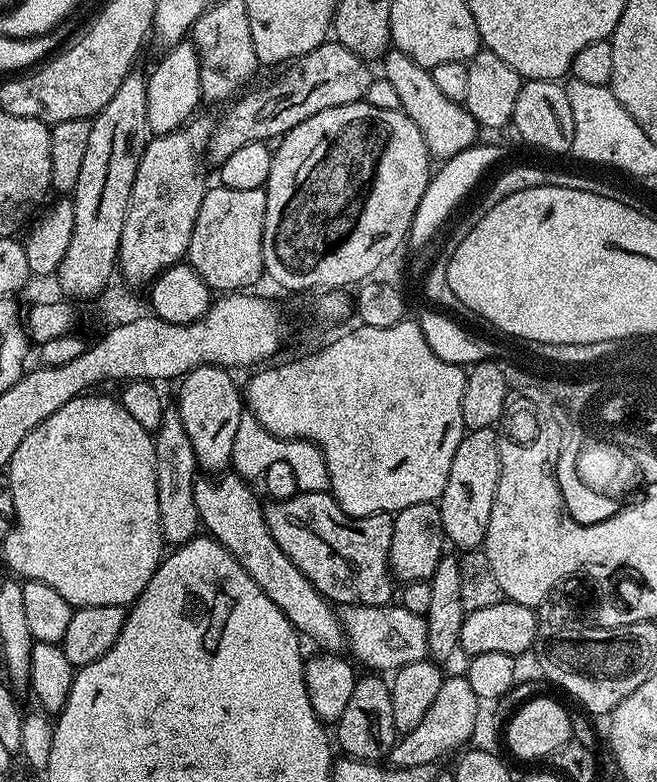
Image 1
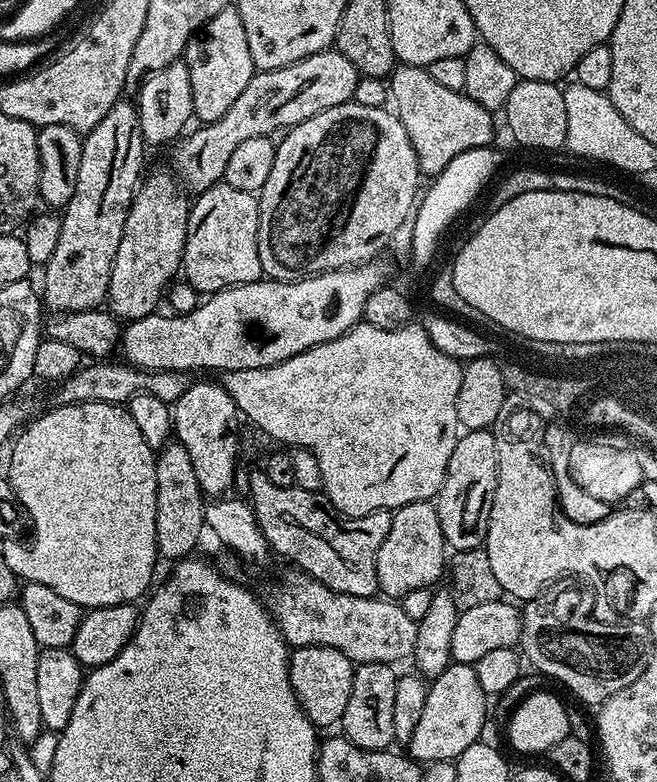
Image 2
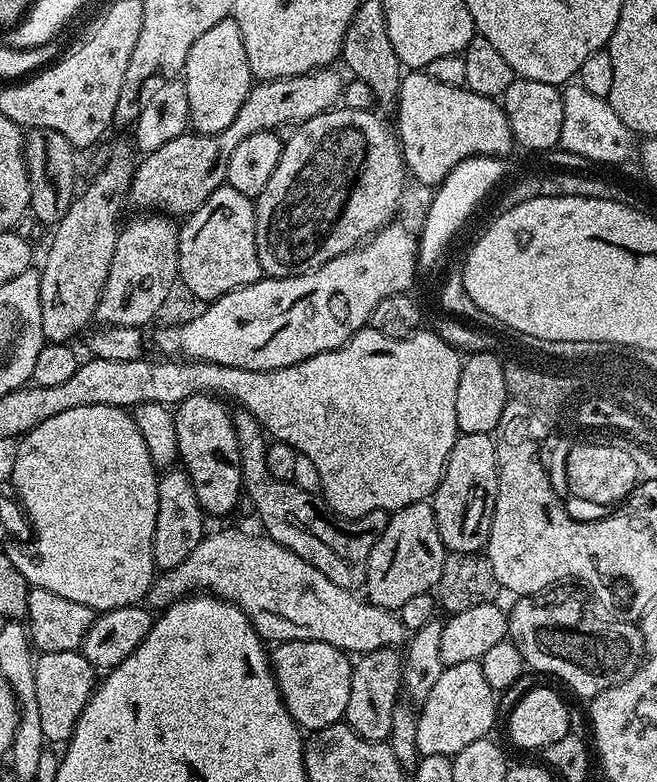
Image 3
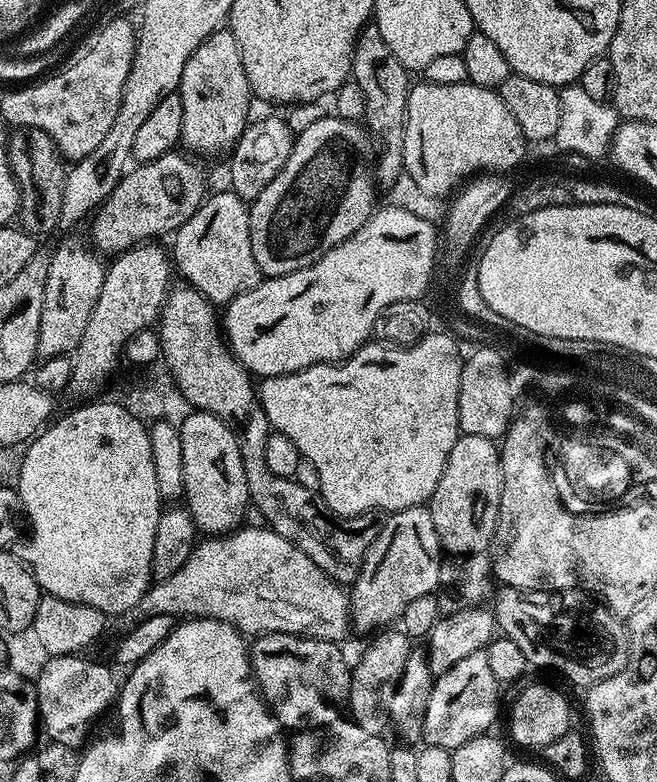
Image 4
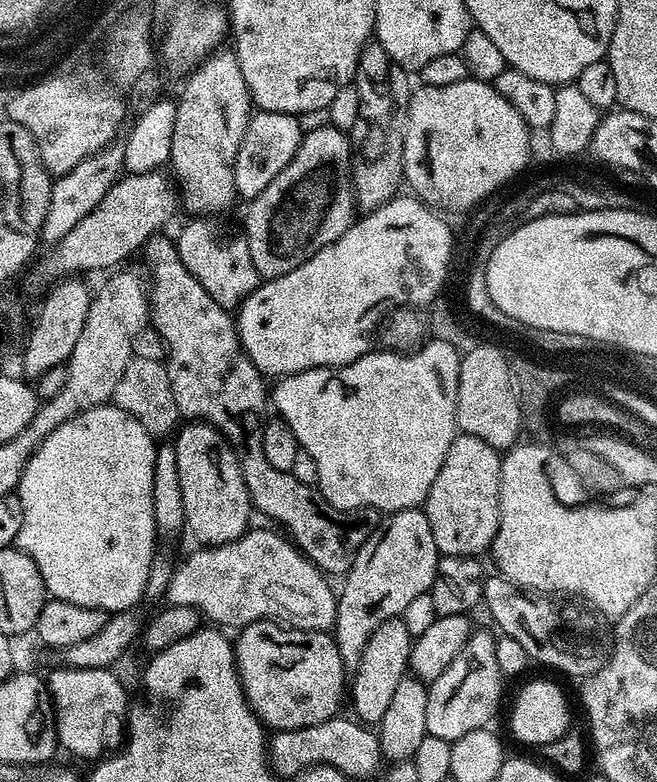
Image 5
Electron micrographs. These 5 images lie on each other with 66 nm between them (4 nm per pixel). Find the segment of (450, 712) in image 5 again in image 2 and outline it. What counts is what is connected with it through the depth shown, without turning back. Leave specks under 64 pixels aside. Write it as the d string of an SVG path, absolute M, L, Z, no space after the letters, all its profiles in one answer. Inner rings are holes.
M455 662L449 664L445 672L438 674L438 678L429 683L426 706L422 709L422 719L418 721L418 727L406 745L407 755L424 766L443 760L456 761L462 754L462 750L466 750L466 746L477 743L483 737L480 735L483 734L484 723L488 720L488 703L490 703L490 697L482 690L482 686L478 686L475 667Z

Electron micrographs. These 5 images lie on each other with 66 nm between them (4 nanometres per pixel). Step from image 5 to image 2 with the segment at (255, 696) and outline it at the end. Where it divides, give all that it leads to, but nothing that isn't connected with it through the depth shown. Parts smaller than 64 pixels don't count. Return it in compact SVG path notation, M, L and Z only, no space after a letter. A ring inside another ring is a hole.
M307 644L305 648L291 649L290 671L292 689L311 724L315 724L320 730L330 727L331 724L332 727L339 725L346 710L346 702L350 702L350 690L356 673L352 660L333 648Z

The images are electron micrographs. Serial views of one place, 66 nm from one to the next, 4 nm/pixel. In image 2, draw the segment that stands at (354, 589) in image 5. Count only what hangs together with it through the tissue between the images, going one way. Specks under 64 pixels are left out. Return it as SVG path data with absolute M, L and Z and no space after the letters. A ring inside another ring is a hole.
M419 500L395 509L390 532L378 550L379 591L398 600L410 590L433 587L445 575L447 554L435 503Z

